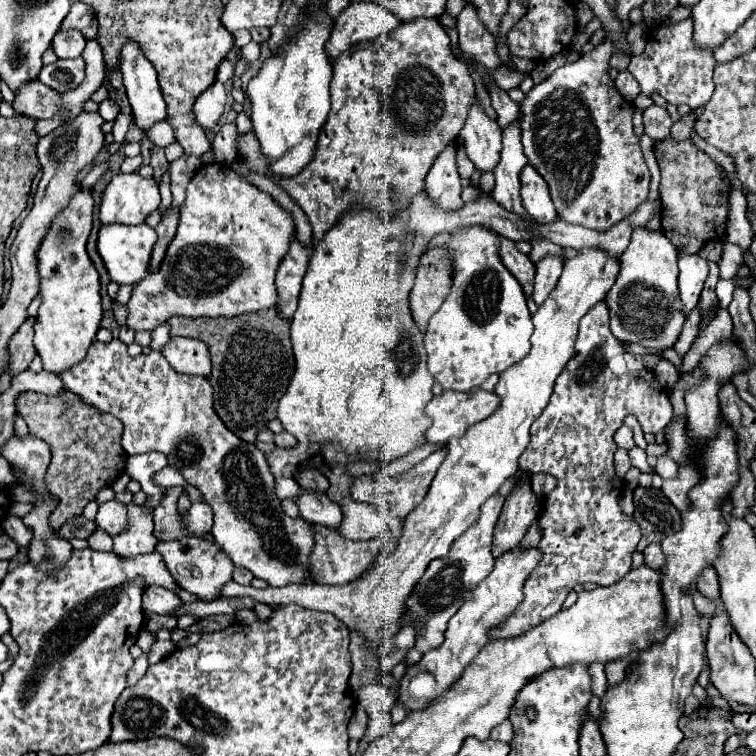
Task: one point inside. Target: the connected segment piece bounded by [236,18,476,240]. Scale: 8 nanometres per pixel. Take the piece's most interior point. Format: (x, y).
(396, 100)

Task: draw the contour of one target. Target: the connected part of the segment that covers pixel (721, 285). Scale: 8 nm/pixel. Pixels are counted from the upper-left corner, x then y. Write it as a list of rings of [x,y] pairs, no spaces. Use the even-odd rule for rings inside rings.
[[[720,280],[716,286],[716,296],[720,302],[720,308],[728,308],[730,300],[732,300],[732,290],[734,290],[734,282],[732,280]]]

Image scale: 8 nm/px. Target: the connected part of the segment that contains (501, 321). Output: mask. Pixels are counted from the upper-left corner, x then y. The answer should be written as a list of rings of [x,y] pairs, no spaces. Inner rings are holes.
[[[484,226],[458,228],[450,234],[454,284],[440,310],[430,318],[424,346],[434,380],[444,390],[468,392],[478,388],[490,374],[508,370],[530,352],[534,324],[518,280],[500,262],[498,236]]]

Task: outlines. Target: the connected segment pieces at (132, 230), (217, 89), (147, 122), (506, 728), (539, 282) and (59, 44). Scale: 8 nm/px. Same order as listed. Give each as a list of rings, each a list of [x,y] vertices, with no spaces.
[[[148,224],[140,226],[102,226],[98,232],[98,252],[108,268],[108,274],[118,284],[136,284],[148,276],[148,264],[152,258],[152,248],[156,244],[156,230]]]
[[[214,82],[208,88],[208,92],[204,92],[196,100],[194,116],[204,130],[212,130],[216,126],[216,122],[220,120],[220,116],[224,112],[224,104],[226,104],[226,94],[224,94],[224,84],[222,82]]]
[[[128,40],[120,50],[120,72],[124,76],[128,102],[138,128],[148,130],[154,122],[164,120],[166,102],[158,86],[156,70],[134,40]]]
[[[504,720],[500,726],[496,726],[496,728],[492,730],[490,738],[500,740],[500,742],[512,742],[512,738],[514,738],[514,730],[512,730],[510,720]]]
[[[550,254],[538,260],[536,264],[536,280],[534,280],[534,302],[542,304],[544,298],[552,292],[558,278],[562,274],[562,258],[558,254]]]
[[[60,30],[52,40],[52,48],[58,58],[78,58],[84,46],[86,46],[86,40],[76,30]]]

